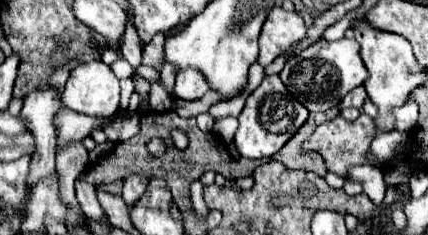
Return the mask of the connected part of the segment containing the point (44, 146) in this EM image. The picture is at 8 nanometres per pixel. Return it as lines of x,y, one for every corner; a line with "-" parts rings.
38,88
24,98
20,114
28,118
28,126
36,138
36,156
30,162
30,182
40,180
54,170
54,148
58,138
54,118
62,108
62,94
56,88

